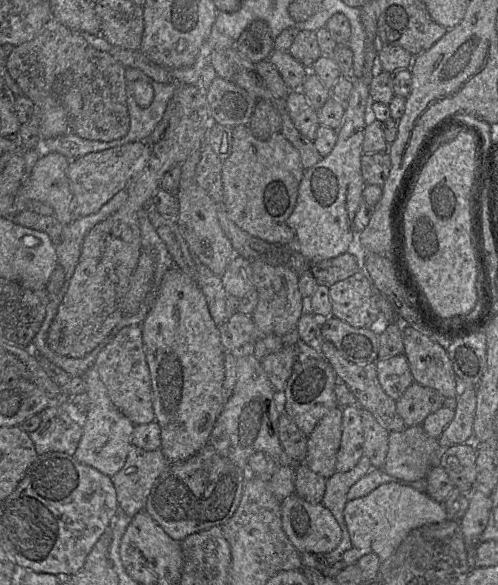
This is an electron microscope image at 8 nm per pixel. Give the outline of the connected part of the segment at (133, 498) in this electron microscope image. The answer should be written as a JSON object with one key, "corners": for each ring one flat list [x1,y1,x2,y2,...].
{"corners":[[131,445,124,466,111,477,119,509,129,517,145,511,151,488,170,463,160,449,146,451]]}

